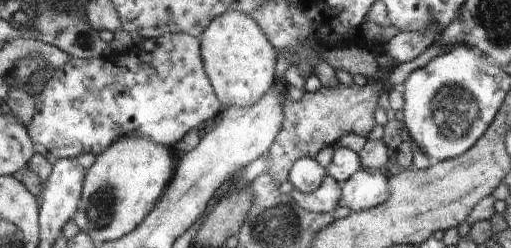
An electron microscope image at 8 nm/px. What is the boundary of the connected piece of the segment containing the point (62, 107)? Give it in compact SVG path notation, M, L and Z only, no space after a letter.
M167 32L159 39L145 39L126 66L115 65L106 58L72 57L36 96L36 114L28 130L37 151L56 162L85 152L100 156L126 137L147 136L174 147L189 131L221 115L224 109L206 70L202 40L185 32Z

